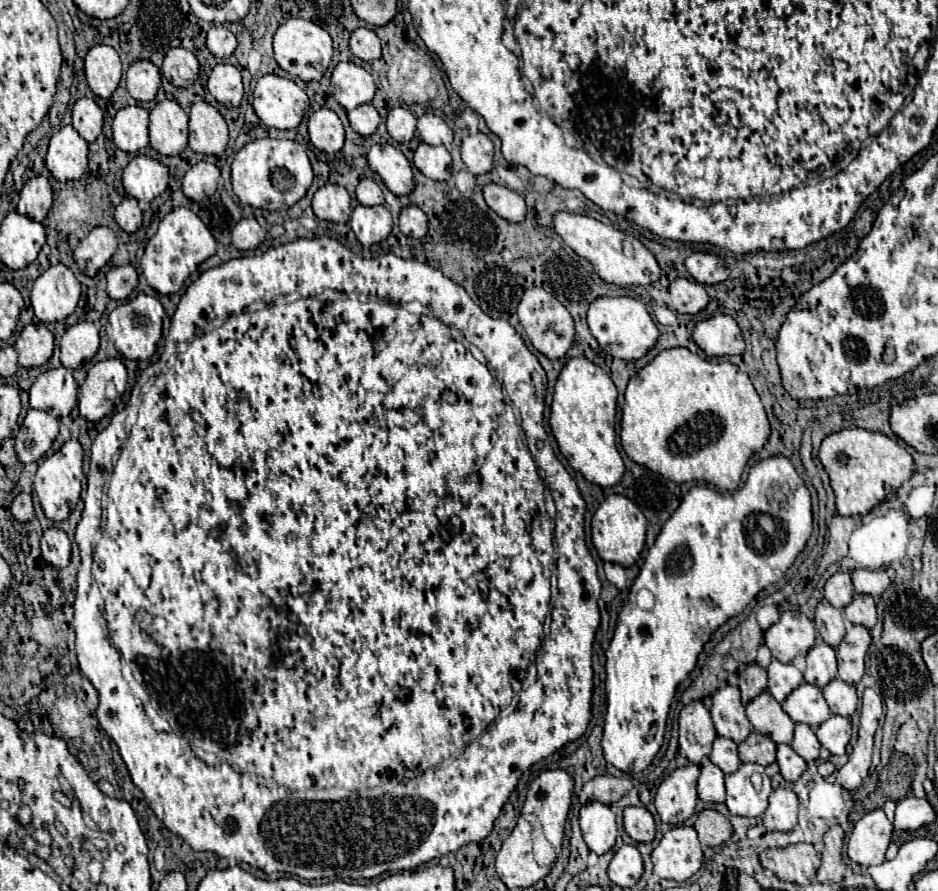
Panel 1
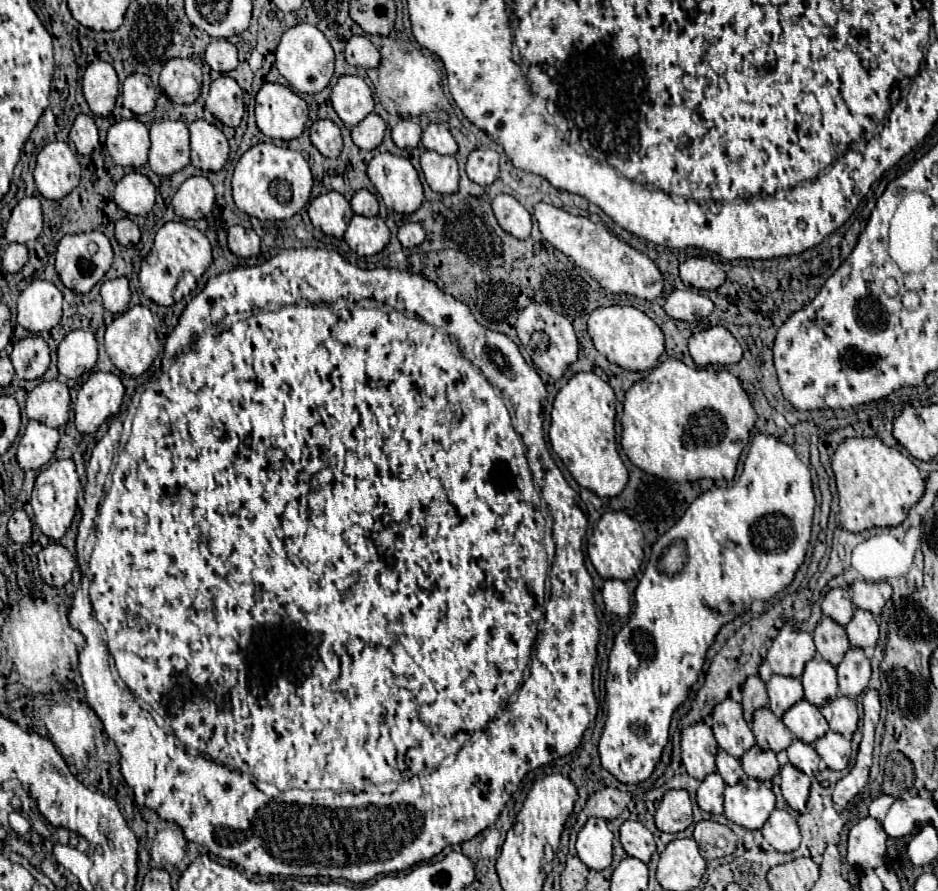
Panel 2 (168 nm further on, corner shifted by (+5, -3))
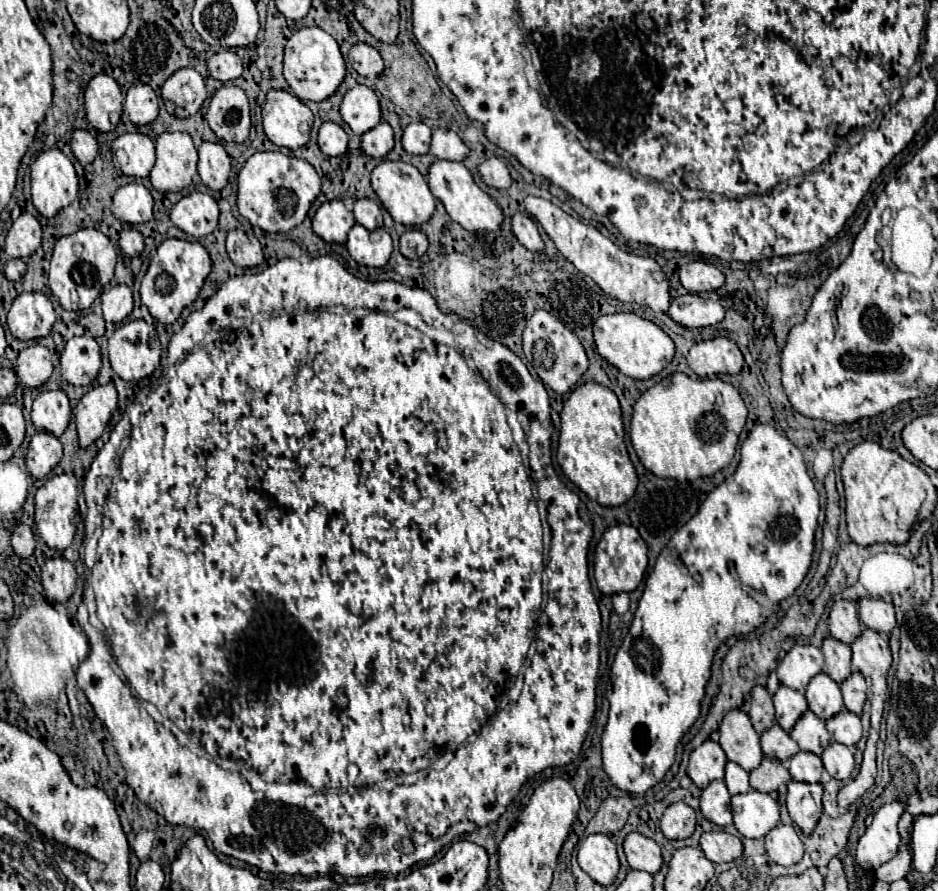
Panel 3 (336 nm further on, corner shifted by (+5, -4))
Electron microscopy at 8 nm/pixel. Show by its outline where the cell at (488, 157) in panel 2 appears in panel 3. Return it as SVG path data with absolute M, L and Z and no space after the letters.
M492 156L492 158L484 160L484 162L478 166L478 170L480 170L482 180L484 180L484 182L486 182L490 188L506 190L506 188L510 188L510 184L512 184L510 172L508 172L506 162L504 162L502 158Z

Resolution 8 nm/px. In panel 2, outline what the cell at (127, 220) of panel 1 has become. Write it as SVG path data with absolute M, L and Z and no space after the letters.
M128 217L116 221L116 239L120 245L136 245L140 241L140 229Z

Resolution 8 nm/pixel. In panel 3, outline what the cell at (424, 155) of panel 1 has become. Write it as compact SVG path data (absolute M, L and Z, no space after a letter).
M436 160L430 166L428 182L430 182L432 194L444 204L450 218L454 222L458 222L464 230L468 230L468 232L500 232L500 226L502 226L502 220L504 220L502 208L498 206L498 202L490 194L486 194L474 182L470 170L462 162Z

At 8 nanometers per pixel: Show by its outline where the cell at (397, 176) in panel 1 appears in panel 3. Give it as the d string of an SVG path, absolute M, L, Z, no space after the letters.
M384 160L372 170L372 188L396 224L420 226L428 222L434 214L436 200L428 188L428 180L412 164Z

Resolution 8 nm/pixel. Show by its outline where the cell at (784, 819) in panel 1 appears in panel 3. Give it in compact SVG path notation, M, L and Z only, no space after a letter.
M776 826L776 830L770 830L764 838L766 852L770 862L780 866L794 866L802 860L804 844L798 836L798 832L792 826Z

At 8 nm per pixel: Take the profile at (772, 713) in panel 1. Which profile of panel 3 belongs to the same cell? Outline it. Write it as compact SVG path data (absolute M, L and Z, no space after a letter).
M774 724L772 730L766 730L760 738L762 738L764 754L770 758L776 758L780 762L792 758L800 750L798 744L790 738L790 734L784 732L778 724Z

